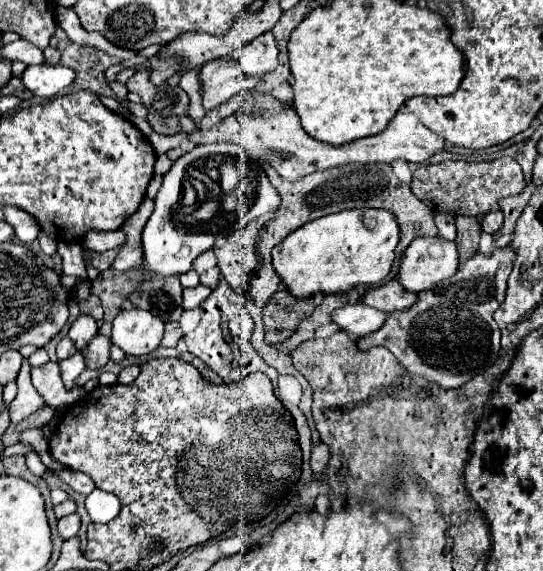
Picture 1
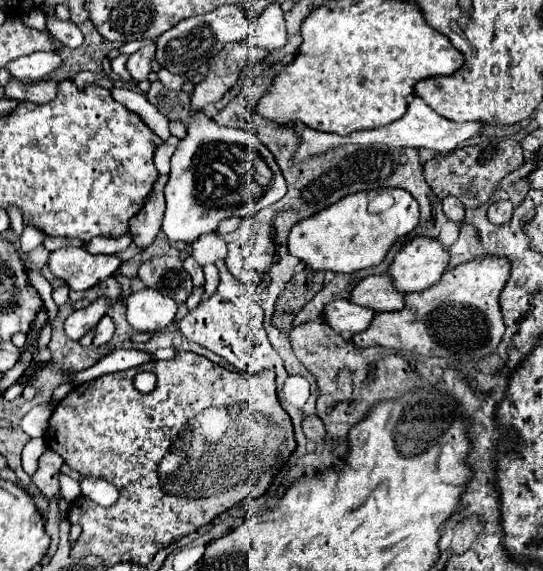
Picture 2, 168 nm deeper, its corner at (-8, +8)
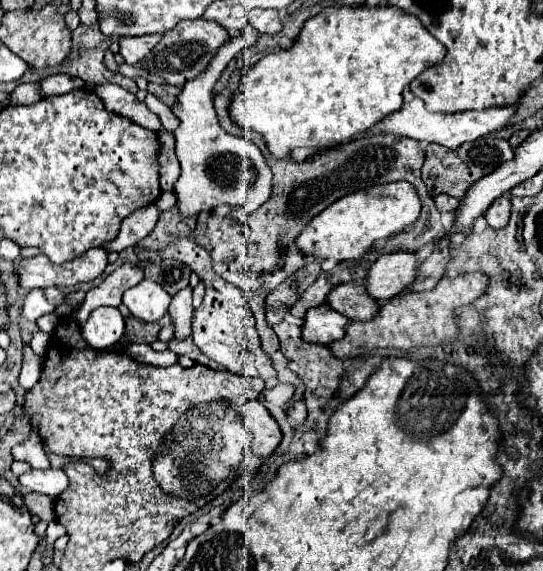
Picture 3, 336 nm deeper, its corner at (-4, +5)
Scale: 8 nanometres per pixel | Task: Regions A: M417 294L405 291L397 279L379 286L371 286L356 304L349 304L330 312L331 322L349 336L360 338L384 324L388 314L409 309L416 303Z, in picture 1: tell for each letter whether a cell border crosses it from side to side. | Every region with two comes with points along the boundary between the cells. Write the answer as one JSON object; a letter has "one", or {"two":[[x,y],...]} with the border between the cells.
{"A":{"two":[[358,302],[364,302],[387,314]]}}

